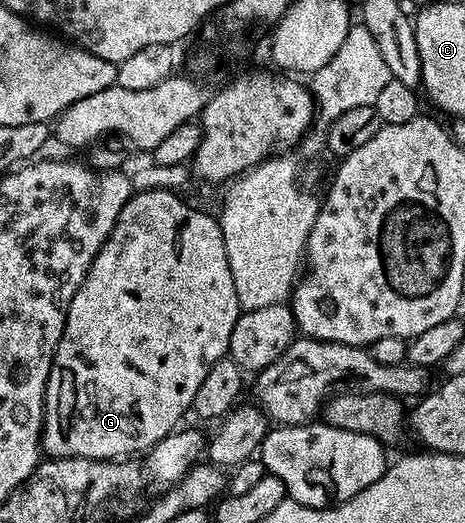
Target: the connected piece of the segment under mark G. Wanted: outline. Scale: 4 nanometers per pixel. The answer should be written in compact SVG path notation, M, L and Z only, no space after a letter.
M171 188L165 190L140 190L132 193L131 199L125 204L125 208L121 208L121 216L117 216L117 224L113 224L113 232L109 232L105 244L101 244L101 248L97 252L97 256L93 260L93 264L89 268L85 280L77 288L77 292L69 304L65 328L61 332L61 340L55 349L53 364L49 368L49 380L47 381L45 400L43 401L43 437L41 439L41 450L47 458L97 458L100 460L119 460L124 456L135 456L140 452L150 450L151 447L158 444L165 435L172 433L172 431L182 423L179 421L182 420L183 413L188 413L188 411L191 410L191 401L193 400L193 396L197 396L197 388L201 384L201 380L205 380L205 372L209 372L209 368L213 368L213 364L216 360L224 357L224 355L230 351L233 324L237 324L241 313L241 307L237 300L237 288L233 284L233 272L229 272L229 256L225 252L225 240L223 239L223 233L219 227L219 219L214 213L206 214L205 211L198 210L197 207L190 206L187 202L182 202L175 194L178 193Z

